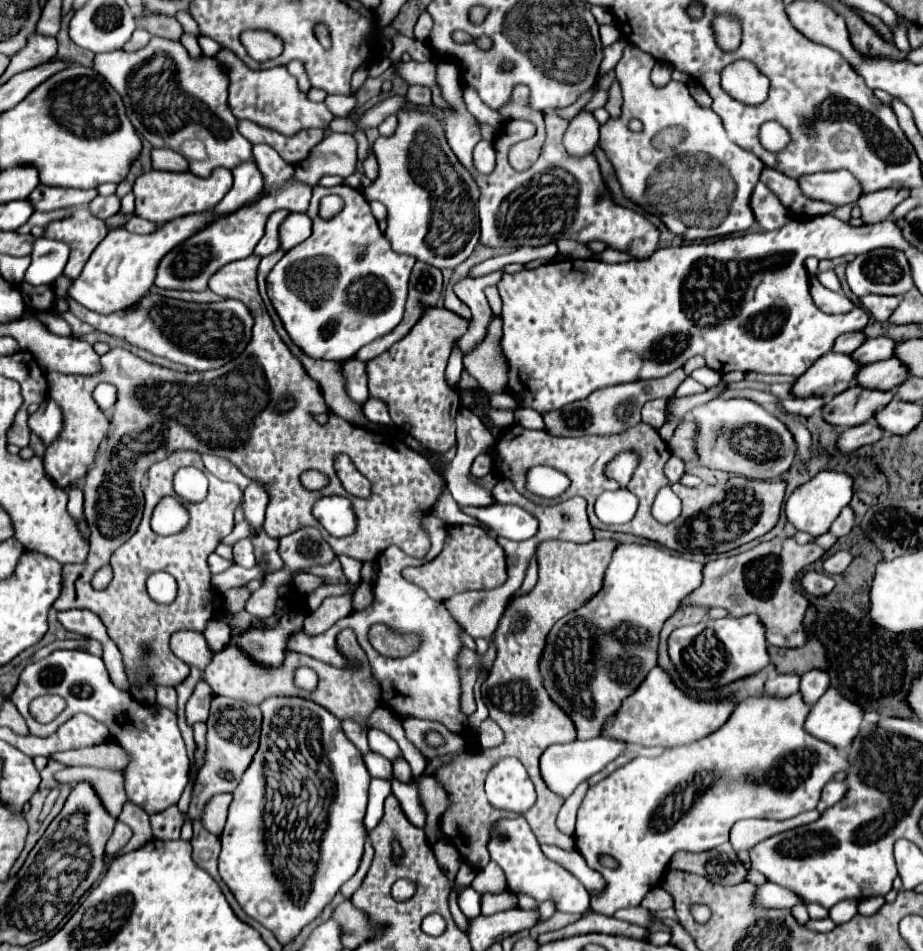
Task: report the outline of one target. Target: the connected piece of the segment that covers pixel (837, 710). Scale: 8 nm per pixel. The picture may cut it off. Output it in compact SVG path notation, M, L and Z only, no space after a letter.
M829 688L811 708L805 720L807 734L823 740L837 750L845 750L859 732L863 710L843 698L835 688Z

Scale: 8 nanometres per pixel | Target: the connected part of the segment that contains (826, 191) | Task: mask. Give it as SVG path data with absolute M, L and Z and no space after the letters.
M847 170L805 174L799 178L799 186L807 198L829 204L849 204L861 196L859 182Z

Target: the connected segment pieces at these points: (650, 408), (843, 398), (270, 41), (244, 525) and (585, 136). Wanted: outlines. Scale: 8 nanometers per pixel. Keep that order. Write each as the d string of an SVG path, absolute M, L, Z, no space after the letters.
M659 398L659 400L651 400L643 406L643 422L647 422L649 426L653 426L655 430L659 430L665 424L665 406L667 400Z
M851 386L845 392L837 394L821 410L821 416L827 424L835 428L851 428L867 422L873 414L887 406L893 400L893 392L867 390L861 386Z
M246 30L241 34L240 40L248 54L260 62L277 57L283 51L282 40L265 30L255 30L255 32Z
M244 519L234 526L233 531L228 536L226 536L222 540L222 542L227 545L233 546L236 542L250 536L251 534L251 526L249 522Z
M579 112L565 130L563 144L569 156L583 158L593 154L599 142L599 122L595 122L591 112Z

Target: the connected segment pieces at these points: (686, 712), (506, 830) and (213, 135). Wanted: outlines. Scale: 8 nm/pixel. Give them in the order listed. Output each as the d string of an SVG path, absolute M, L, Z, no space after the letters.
M655 666L645 676L643 684L639 684L639 688L621 702L621 708L611 718L607 718L607 722L603 724L603 736L625 744L637 744L643 748L653 746L675 748L701 740L707 734L719 730L733 712L733 706L735 706L733 700L701 702L685 696L671 682L671 678L661 668Z
M513 818L513 820L503 820L497 822L491 830L491 840L489 840L489 854L491 860L501 866L507 878L507 890L513 894L527 894L535 898L537 902L555 902L555 908L561 912L575 912L583 914L589 910L589 898L585 886L567 870L563 870L559 864L551 862L545 858L545 854L539 848L539 842L535 834L531 832L529 824L525 818Z
M155 36L135 54L127 54L123 50L97 54L93 68L119 92L127 106L131 124L147 142L151 142L153 148L169 148L179 152L181 142L189 138L197 138L205 144L207 158L201 162L189 162L189 172L195 176L207 178L219 166L235 168L237 164L253 158L253 146L239 134L237 118L219 118L215 114L215 110L229 110L229 78L219 70L213 58L205 56L195 62L189 58L181 42Z

